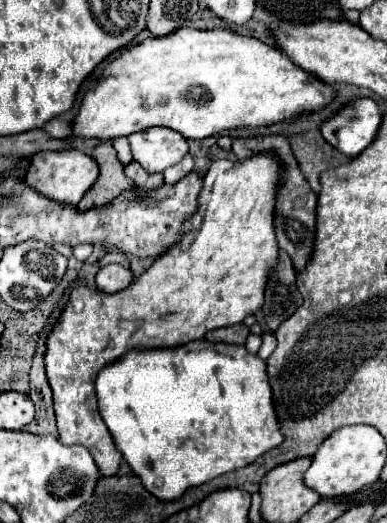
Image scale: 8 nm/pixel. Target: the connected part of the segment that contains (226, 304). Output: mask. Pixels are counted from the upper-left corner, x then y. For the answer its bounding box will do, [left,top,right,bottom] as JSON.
[45,154,281,476]

